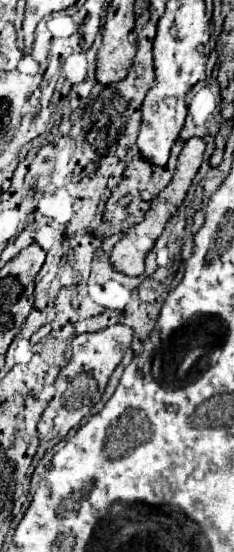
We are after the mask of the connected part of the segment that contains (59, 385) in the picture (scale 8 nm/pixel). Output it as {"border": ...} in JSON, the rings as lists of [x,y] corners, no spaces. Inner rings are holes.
{"border":[[[121,323],[113,325],[113,327],[105,327],[97,333],[83,333],[73,341],[71,361],[59,371],[59,375],[55,379],[55,397],[43,411],[43,417],[37,425],[41,443],[33,457],[31,469],[37,465],[37,461],[43,457],[45,451],[49,451],[53,445],[57,445],[69,433],[69,429],[79,425],[79,421],[91,411],[91,407],[95,403],[99,403],[99,399],[107,387],[109,375],[123,359],[131,341],[133,341],[133,329],[127,325],[121,325]]]}

